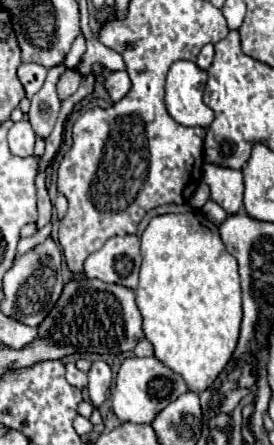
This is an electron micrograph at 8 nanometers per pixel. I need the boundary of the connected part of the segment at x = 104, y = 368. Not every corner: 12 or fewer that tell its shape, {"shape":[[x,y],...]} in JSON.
{"shape":[[94,361],[88,371],[88,393],[94,407],[106,401],[112,385],[108,363]]}

